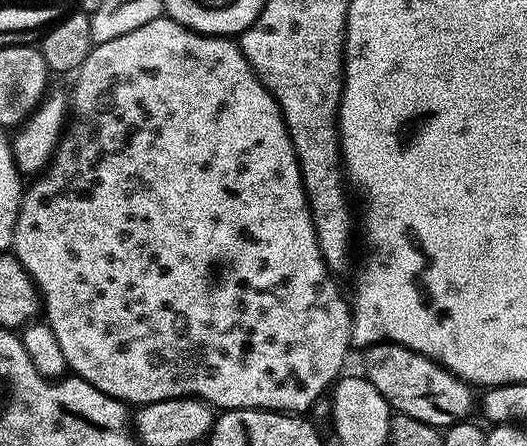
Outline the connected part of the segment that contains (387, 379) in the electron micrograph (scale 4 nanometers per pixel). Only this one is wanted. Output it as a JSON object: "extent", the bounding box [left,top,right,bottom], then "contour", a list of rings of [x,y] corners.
{"extent":[363,341,475,429],"contour":[[[388,341],[366,346],[364,351],[363,375],[375,385],[396,414],[415,417],[415,421],[444,429],[466,422],[472,416],[469,414],[475,411],[474,388],[434,359]]]}

